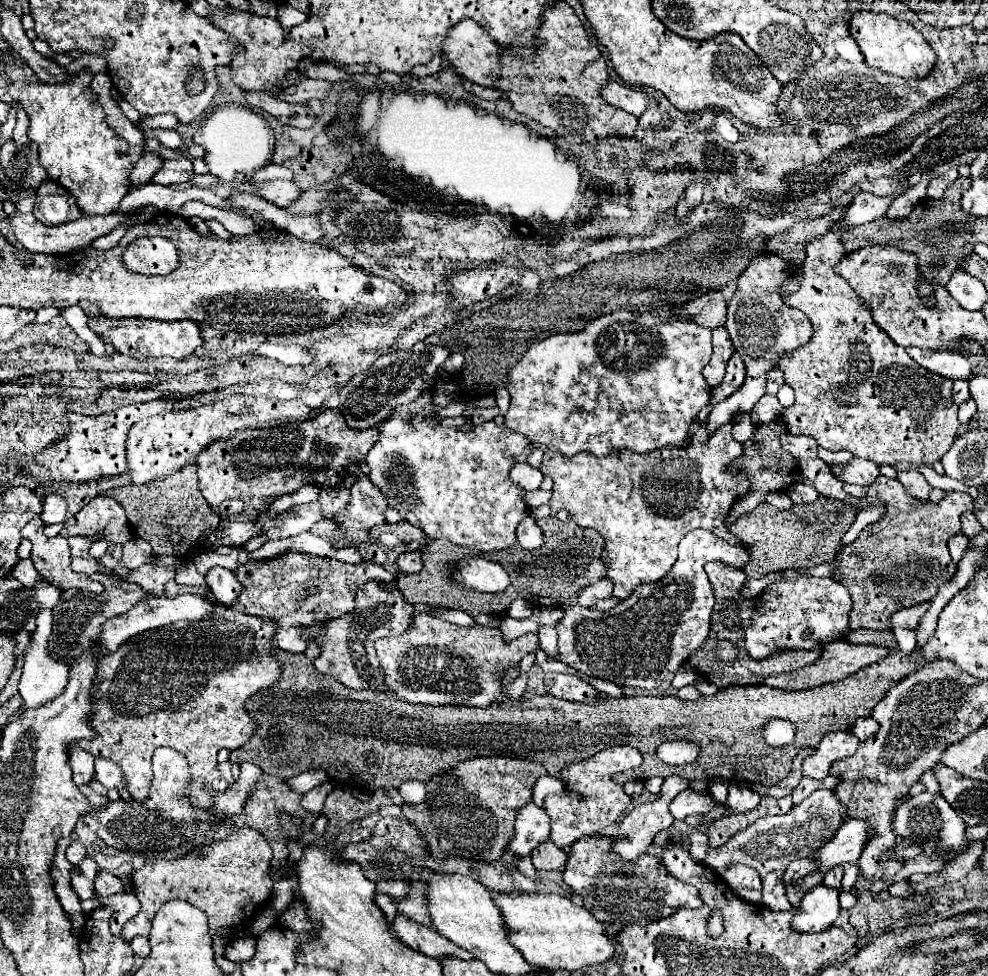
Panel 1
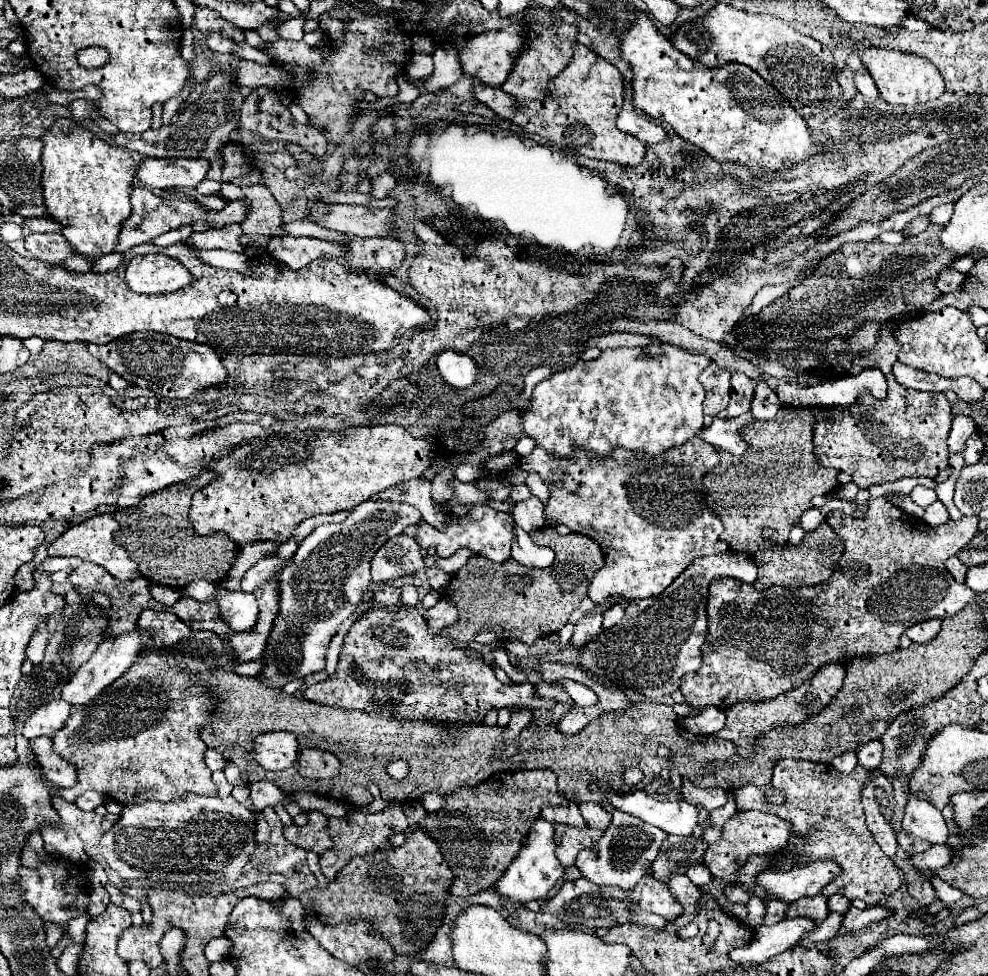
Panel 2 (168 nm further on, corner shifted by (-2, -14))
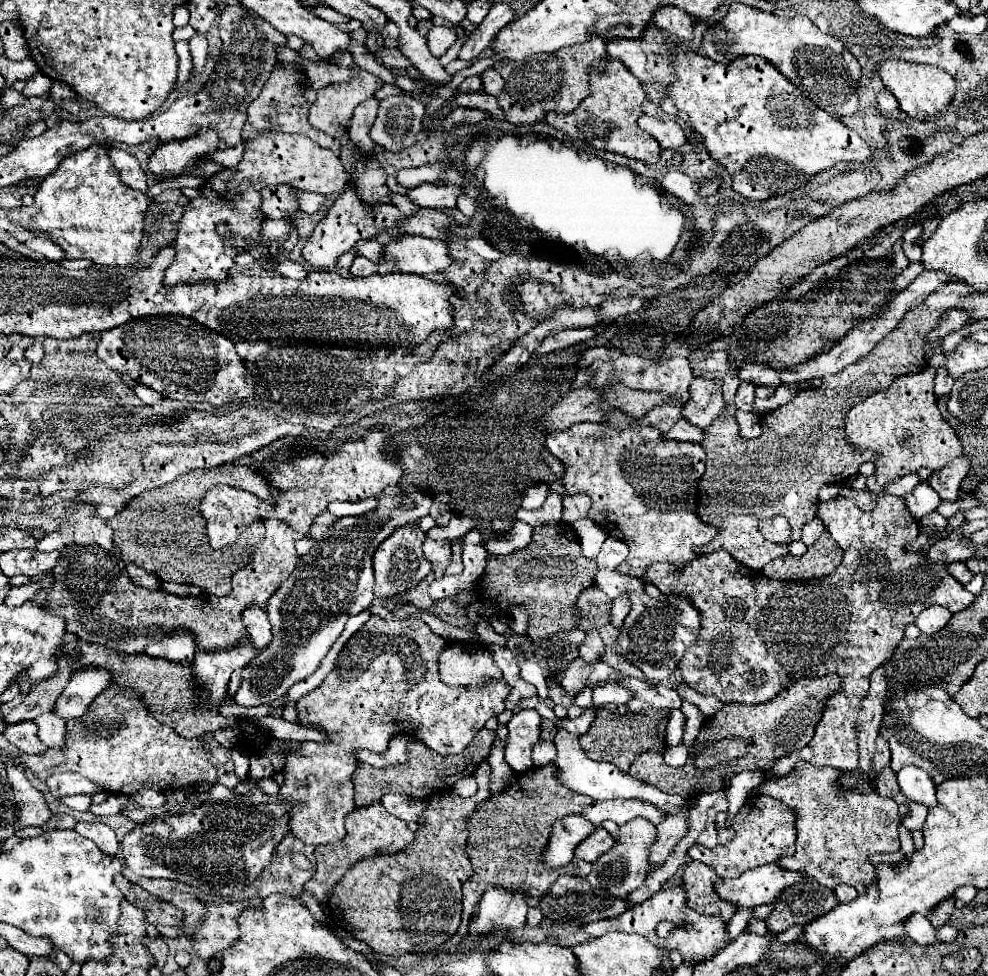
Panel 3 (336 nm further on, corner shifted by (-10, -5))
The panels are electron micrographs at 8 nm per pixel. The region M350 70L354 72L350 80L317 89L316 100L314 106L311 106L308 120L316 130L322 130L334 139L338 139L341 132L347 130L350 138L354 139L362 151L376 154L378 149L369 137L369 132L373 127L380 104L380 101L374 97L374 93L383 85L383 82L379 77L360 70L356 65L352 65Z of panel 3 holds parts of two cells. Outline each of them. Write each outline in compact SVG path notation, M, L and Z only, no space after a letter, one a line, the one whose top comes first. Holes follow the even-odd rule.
M352 65L350 70L354 72L353 77L348 81L333 83L325 86L324 89L317 89L314 106L311 106L308 120L316 130L322 130L328 136L338 139L341 132L347 130L351 115L359 103L374 98L374 93L383 85L379 77L360 70L356 65Z
M369 98L357 105L354 115L347 127L348 135L364 152L376 154L377 147L369 137L369 132L373 127L380 101L377 98Z

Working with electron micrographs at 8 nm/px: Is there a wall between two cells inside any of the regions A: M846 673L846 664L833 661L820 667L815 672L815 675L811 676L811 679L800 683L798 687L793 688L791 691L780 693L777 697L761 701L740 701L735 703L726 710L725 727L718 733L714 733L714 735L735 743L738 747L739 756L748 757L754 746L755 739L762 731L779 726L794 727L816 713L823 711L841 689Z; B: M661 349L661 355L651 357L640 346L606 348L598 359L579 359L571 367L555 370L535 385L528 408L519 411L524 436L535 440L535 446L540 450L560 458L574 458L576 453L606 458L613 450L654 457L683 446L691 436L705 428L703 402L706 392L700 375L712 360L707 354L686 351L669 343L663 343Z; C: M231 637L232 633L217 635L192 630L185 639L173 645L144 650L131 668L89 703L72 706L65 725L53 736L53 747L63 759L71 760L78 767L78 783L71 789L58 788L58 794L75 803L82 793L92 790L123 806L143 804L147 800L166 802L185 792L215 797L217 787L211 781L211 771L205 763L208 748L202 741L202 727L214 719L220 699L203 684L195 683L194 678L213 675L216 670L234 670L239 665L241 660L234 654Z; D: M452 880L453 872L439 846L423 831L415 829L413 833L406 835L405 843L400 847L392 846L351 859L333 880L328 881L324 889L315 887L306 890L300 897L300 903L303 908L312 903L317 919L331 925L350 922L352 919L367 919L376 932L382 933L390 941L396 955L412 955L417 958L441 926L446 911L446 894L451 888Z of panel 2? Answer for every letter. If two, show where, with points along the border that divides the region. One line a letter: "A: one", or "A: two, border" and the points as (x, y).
A: one
B: one
C: one
D: one

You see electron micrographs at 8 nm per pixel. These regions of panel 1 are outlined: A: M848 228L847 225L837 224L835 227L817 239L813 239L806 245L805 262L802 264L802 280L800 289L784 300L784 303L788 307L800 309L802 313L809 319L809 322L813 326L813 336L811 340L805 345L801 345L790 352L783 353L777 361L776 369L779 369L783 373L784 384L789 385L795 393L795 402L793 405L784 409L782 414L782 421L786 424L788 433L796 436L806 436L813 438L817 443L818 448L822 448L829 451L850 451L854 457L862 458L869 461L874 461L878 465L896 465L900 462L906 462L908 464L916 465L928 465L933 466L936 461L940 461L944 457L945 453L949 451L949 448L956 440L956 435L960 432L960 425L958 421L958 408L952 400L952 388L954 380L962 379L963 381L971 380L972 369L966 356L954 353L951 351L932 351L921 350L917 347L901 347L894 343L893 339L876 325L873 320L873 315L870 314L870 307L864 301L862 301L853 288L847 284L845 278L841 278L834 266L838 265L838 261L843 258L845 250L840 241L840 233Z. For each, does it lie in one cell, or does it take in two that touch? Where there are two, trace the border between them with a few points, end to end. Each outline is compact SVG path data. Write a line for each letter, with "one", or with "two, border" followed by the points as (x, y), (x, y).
A: two, border (906, 347), (906, 352), (922, 367), (953, 380)

